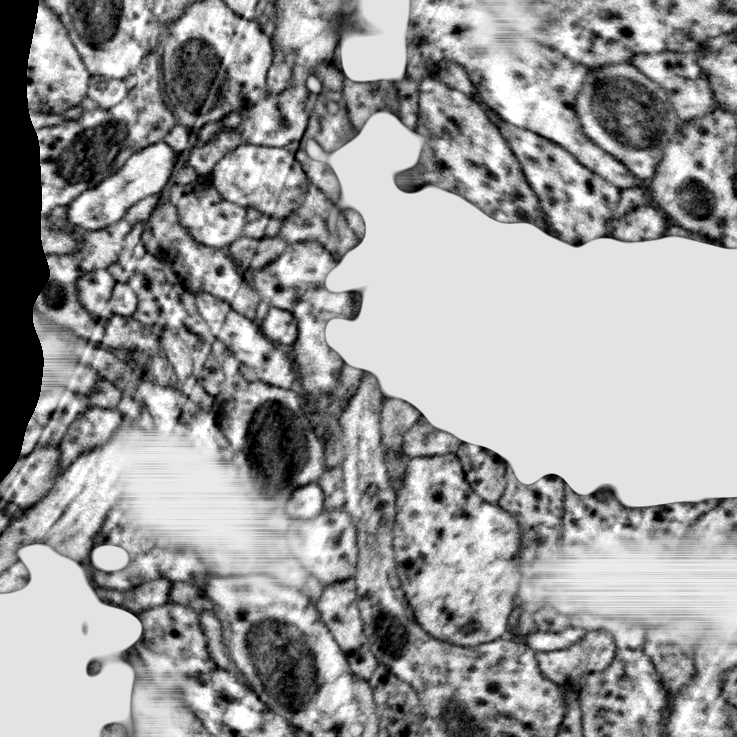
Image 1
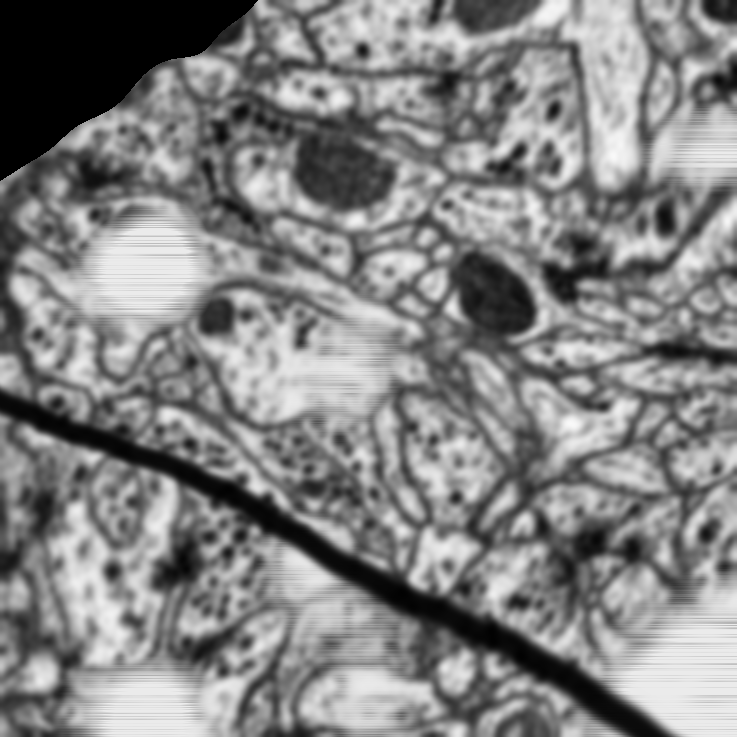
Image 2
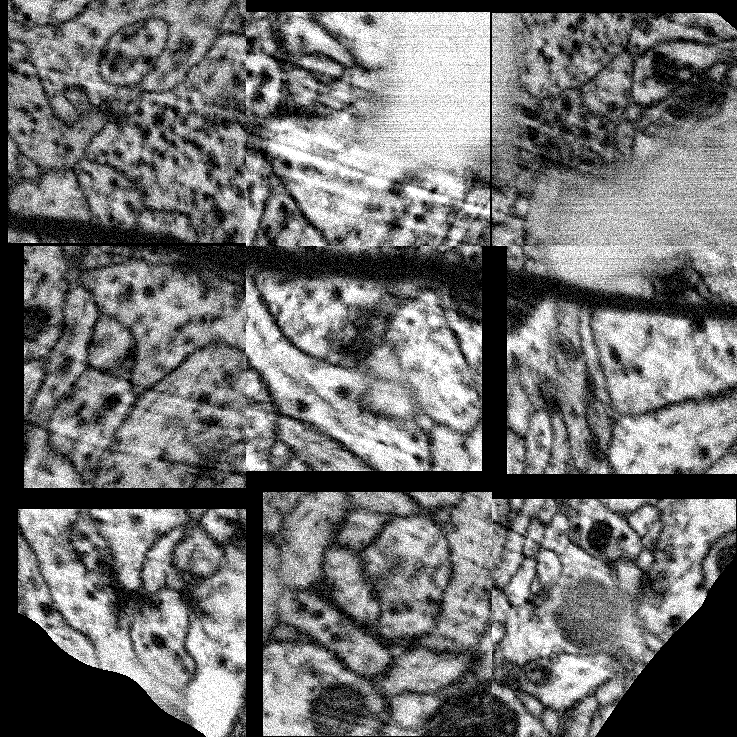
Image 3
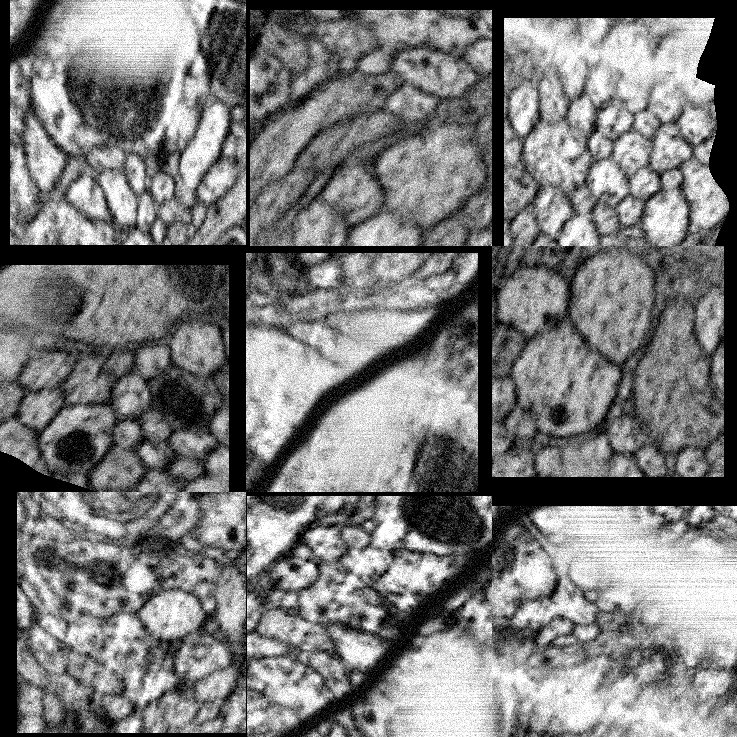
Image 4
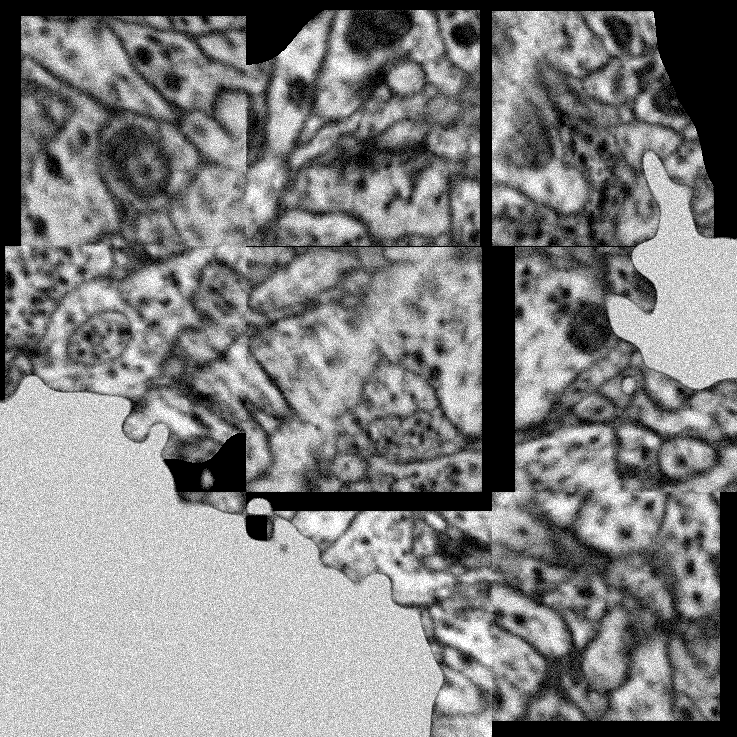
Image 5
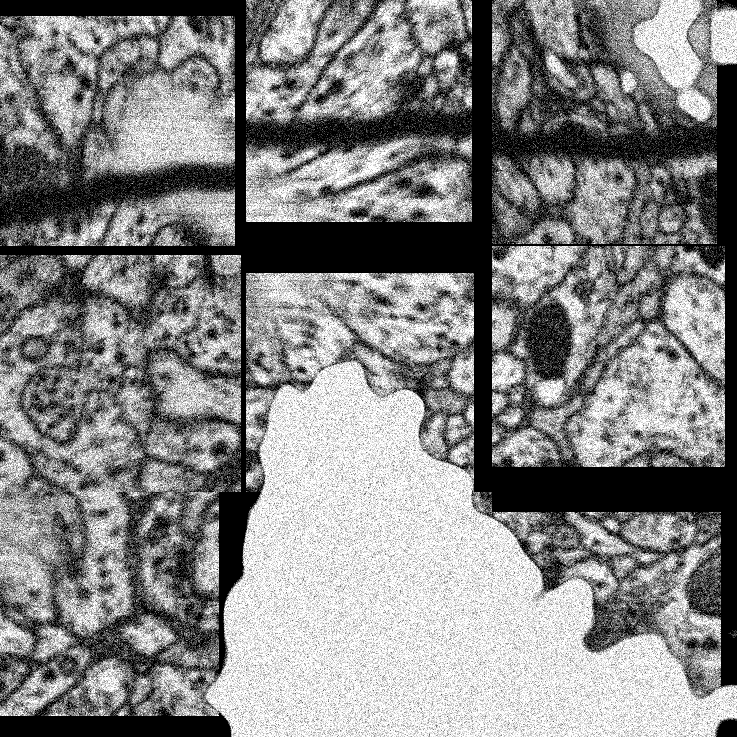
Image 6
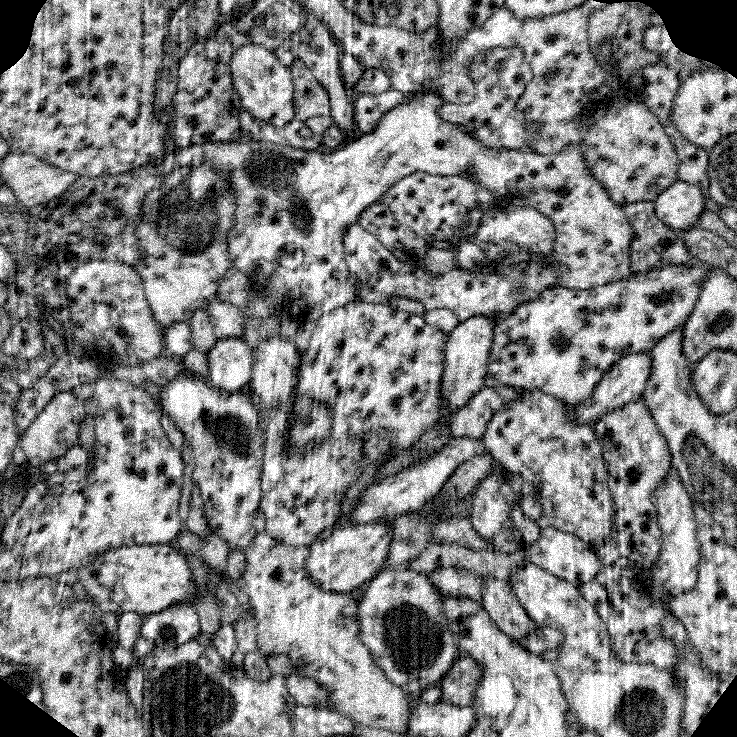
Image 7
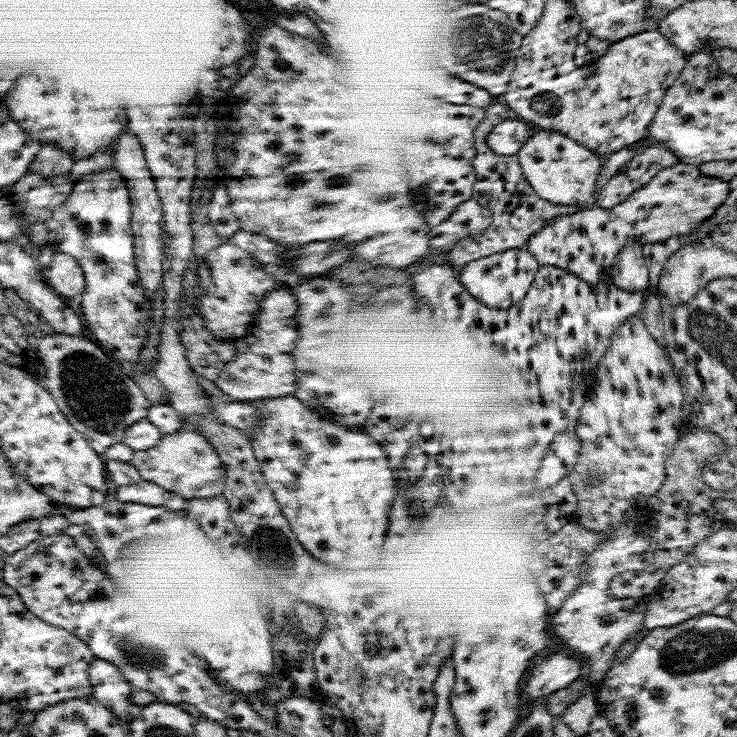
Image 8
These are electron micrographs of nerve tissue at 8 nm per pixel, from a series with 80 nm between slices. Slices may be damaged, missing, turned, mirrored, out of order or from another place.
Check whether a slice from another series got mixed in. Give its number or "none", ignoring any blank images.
4

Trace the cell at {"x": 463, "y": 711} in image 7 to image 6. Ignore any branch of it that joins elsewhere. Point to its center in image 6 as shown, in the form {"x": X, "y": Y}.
{"x": 617, "y": 102}

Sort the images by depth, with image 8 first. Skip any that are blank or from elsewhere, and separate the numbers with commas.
8, 1, 2, 5, 3, 6, 7

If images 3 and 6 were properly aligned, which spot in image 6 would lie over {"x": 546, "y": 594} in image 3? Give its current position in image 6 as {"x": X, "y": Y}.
{"x": 689, "y": 199}

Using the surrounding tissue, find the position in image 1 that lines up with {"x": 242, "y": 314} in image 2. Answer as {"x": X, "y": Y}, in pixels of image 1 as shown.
{"x": 451, "y": 610}

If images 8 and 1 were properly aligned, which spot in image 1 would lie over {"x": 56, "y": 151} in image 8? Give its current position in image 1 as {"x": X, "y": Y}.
{"x": 255, "y": 225}

